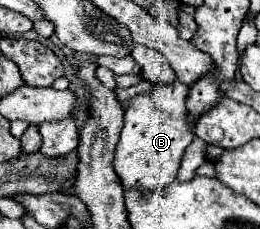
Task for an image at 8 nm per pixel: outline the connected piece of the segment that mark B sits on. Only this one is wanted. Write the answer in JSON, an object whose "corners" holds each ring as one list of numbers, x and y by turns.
{"corners":[[175,80,167,86,155,86,149,94,139,94,129,102,129,108,125,110,125,126,113,158,115,174,125,190,135,188,143,194,153,194,157,188,175,180,183,152,195,138,185,120,187,92,189,88]]}

